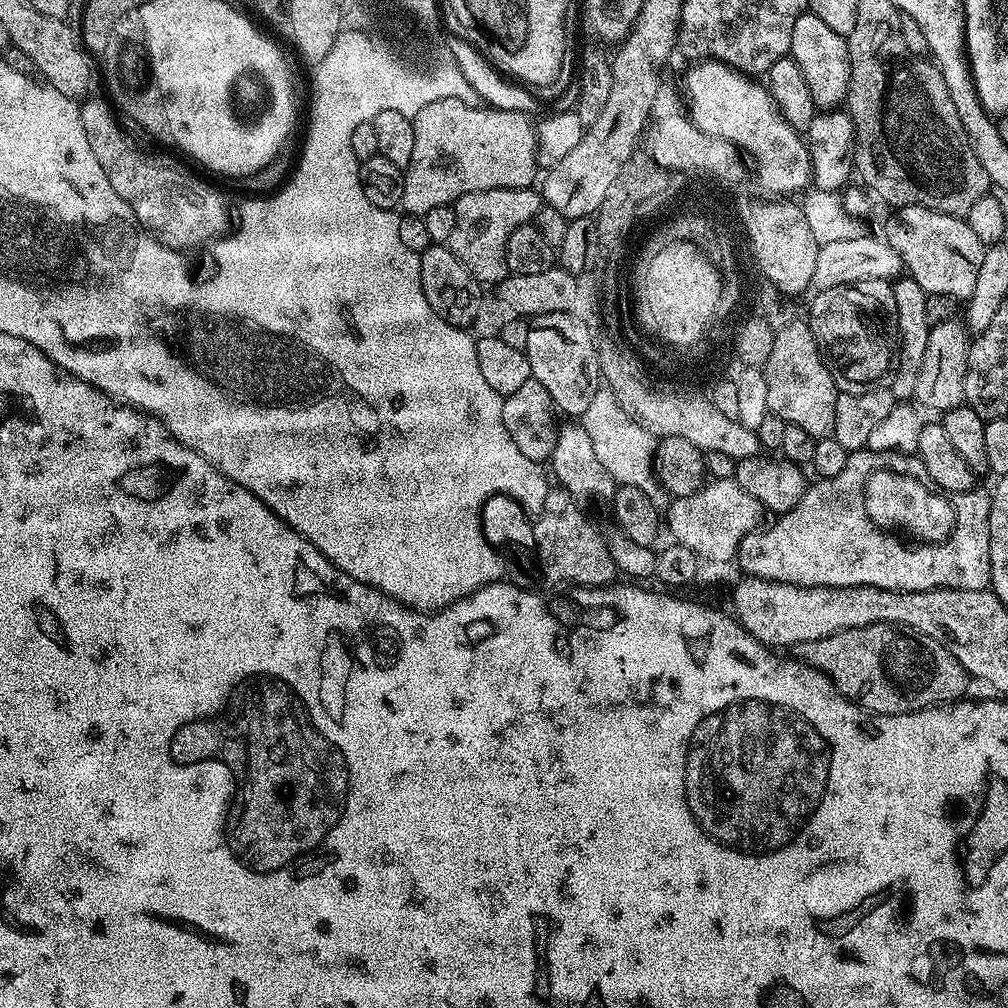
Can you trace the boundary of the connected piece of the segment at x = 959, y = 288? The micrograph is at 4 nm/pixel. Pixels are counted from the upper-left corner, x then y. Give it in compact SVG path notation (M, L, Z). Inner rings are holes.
M906 206L895 209L893 216L884 224L883 239L898 254L901 265L906 269L907 275L922 286L922 290L928 294L946 294L957 302L967 301L970 294L974 294L974 285L978 282L978 269L982 266L984 249L986 245L978 242L974 230L970 230L967 219L950 214L942 214L938 210L930 210L926 206Z

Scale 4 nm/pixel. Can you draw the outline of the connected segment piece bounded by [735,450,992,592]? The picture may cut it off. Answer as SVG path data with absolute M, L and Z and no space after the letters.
M861 450L853 452L848 457L846 466L838 474L834 474L834 478L820 478L815 482L809 483L804 489L804 497L796 503L795 508L783 513L772 525L761 527L755 532L746 534L746 538L740 540L740 549L736 551L735 563L740 564L741 573L757 576L763 580L777 580L783 584L797 584L798 586L806 586L807 588L849 588L850 586L870 586L871 588L885 588L886 590L902 590L903 592L917 592L918 590L934 590L935 588L957 588L958 590L985 590L991 585L992 575L990 574L990 506L992 505L991 495L984 490L976 490L976 502L980 504L980 536L978 540L972 540L972 544L968 544L968 538L962 540L962 536L950 536L945 543L939 542L931 545L928 552L904 552L904 548L895 540L895 535L889 534L885 529L878 528L873 520L866 514L866 506L864 505L864 487L866 482L872 477L873 472L881 471L885 467L884 464L890 460L889 453L886 452L869 452Z

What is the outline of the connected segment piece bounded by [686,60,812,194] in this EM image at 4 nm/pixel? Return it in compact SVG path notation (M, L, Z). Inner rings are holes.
M715 60L696 62L689 68L692 69L687 69L686 74L701 128L712 129L720 136L732 136L732 140L744 144L743 149L751 149L760 166L761 185L767 180L784 180L786 194L798 194L798 186L807 189L812 179L812 157L807 143L797 129L791 128L779 116L767 87Z

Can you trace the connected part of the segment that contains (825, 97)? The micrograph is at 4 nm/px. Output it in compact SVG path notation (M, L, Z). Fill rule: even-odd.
M811 10L801 14L794 22L790 56L798 62L802 78L806 78L806 86L810 86L810 98L816 103L817 109L836 110L847 101L850 86L848 41L834 34L834 30L830 30L830 26L826 26L826 22L822 22L822 18L815 16Z

